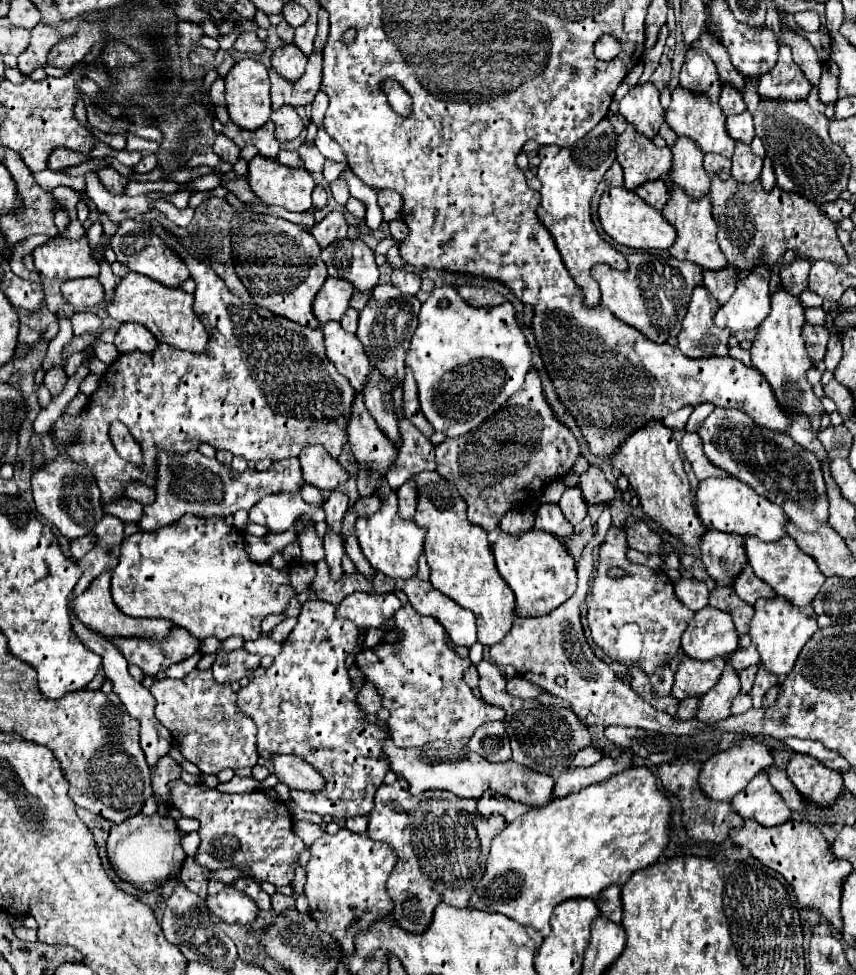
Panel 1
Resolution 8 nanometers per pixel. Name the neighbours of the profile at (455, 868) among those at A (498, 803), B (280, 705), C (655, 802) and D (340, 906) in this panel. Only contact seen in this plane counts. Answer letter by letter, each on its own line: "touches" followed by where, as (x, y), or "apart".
A: touches (490, 814)
B: touches (374, 798)
C: touches (486, 864)
D: touches (391, 871)

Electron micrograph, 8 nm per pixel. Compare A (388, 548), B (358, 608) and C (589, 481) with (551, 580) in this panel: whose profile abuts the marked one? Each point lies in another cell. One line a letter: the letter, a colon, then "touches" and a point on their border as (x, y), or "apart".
A: apart
B: apart
C: apart

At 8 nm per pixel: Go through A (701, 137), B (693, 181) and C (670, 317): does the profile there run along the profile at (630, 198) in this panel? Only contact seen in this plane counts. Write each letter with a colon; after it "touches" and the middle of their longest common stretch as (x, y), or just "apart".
A: apart
B: apart
C: touches (647, 249)

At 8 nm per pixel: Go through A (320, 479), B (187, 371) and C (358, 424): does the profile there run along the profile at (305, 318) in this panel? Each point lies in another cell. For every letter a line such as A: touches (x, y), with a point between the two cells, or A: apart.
A: apart
B: touches (285, 317)
C: apart

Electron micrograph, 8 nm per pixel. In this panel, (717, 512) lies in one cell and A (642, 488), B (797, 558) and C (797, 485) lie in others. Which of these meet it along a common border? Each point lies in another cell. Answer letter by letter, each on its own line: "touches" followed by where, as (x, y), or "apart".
A: touches (700, 520)
B: touches (765, 540)
C: touches (762, 496)

